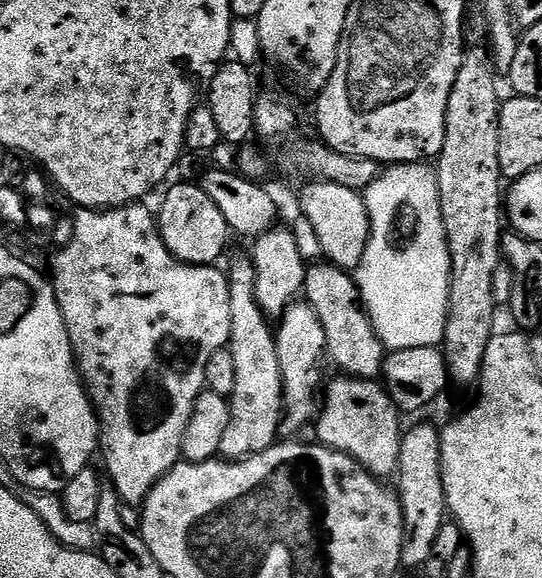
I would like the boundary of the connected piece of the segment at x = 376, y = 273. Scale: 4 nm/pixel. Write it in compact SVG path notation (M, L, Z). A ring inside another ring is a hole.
M407 162L393 164L386 172L378 173L377 178L363 191L365 207L369 213L369 239L367 248L363 252L363 260L357 265L355 281L357 290L361 293L361 305L369 321L373 324L373 331L381 338L386 351L402 350L403 348L427 348L428 346L440 347L445 341L445 320L449 313L449 278L453 275L451 268L451 256L449 255L449 241L443 228L443 216L441 215L441 197L437 187L437 176L434 167L420 162Z

